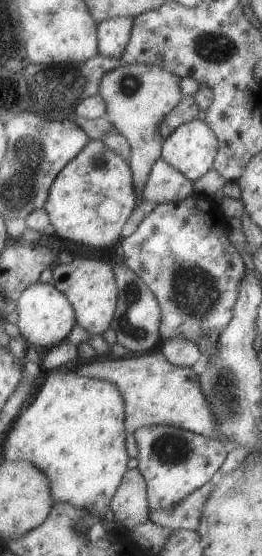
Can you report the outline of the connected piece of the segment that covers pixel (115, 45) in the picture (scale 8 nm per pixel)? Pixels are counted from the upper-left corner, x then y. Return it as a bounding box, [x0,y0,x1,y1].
[98,16,134,59]

